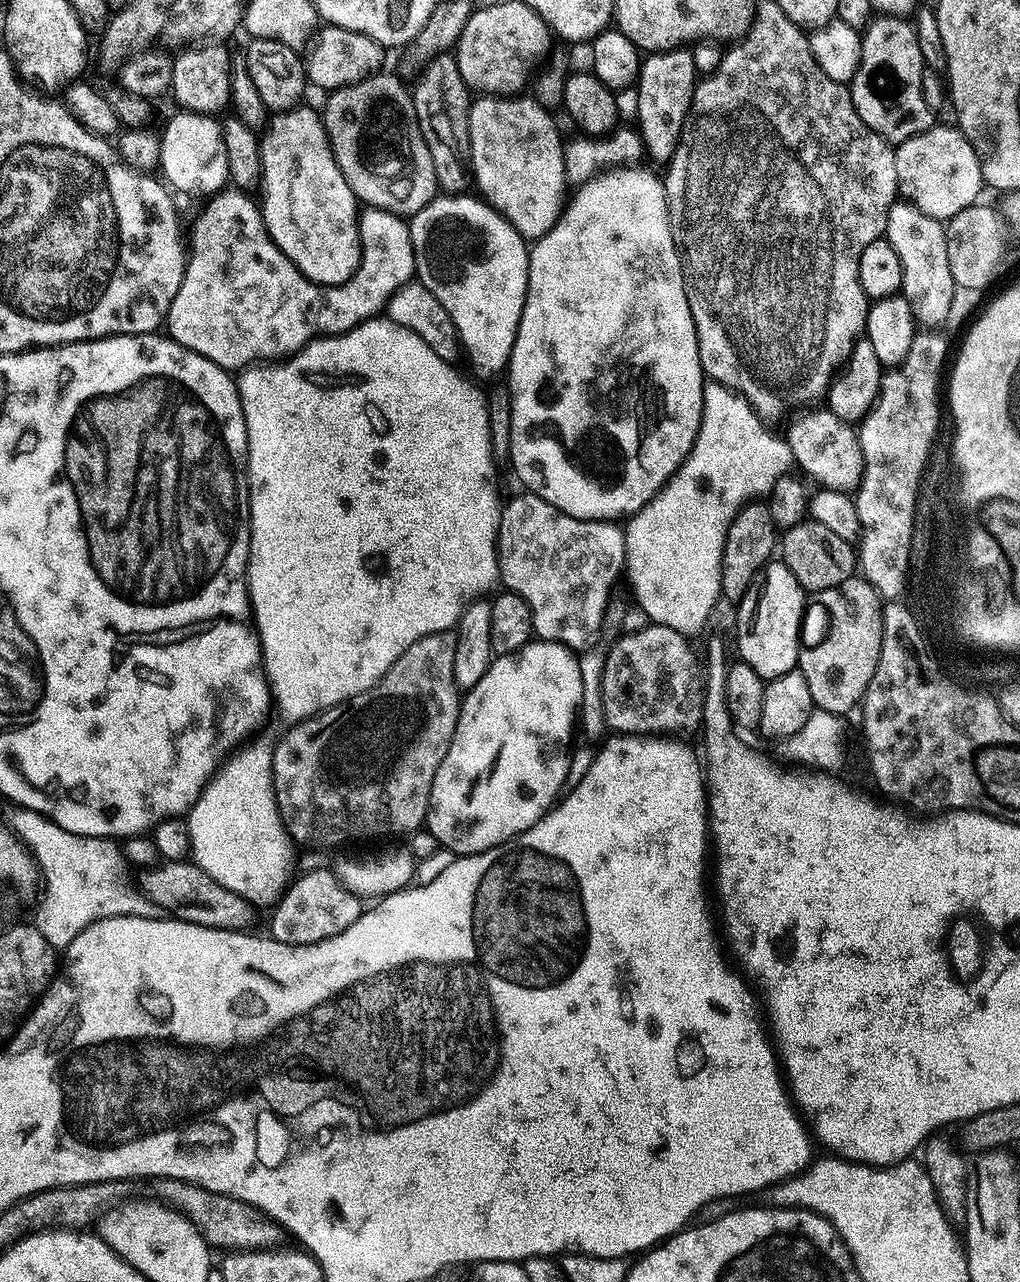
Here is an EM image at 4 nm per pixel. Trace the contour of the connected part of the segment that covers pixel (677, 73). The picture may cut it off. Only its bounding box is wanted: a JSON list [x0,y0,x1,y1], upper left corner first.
[635,47,698,166]

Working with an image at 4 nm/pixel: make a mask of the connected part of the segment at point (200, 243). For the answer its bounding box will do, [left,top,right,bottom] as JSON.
[166,190,397,370]

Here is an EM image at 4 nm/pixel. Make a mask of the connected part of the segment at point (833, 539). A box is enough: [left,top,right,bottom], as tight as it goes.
[782,518,858,594]

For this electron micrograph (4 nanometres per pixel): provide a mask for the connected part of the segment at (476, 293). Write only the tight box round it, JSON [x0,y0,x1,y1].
[411,195,530,340]

